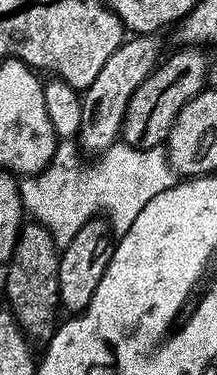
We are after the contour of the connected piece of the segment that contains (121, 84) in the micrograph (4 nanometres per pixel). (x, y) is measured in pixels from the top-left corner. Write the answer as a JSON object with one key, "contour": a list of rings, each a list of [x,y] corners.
{"contour":[[[135,35],[124,40],[119,49],[109,55],[109,60],[106,61],[105,67],[101,67],[97,79],[93,79],[88,89],[82,90],[83,118],[77,141],[84,150],[87,148],[91,155],[105,152],[109,146],[120,140],[129,99],[133,99],[137,87],[145,83],[145,79],[156,69],[160,60],[159,45],[155,40],[151,35]]]}

